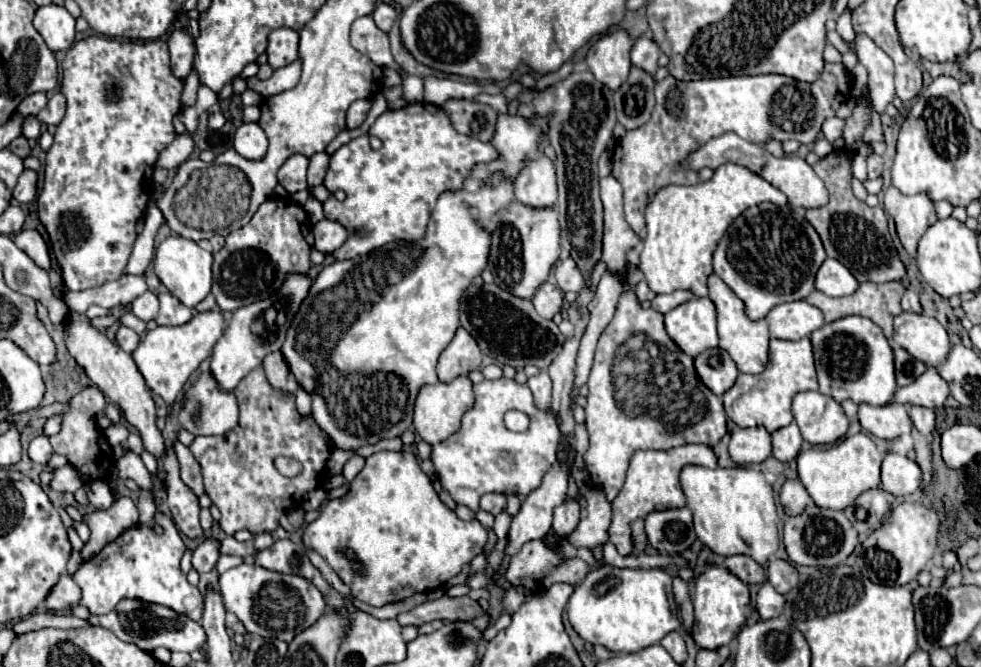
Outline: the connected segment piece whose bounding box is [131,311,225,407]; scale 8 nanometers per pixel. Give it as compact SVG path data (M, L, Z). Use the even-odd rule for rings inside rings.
M205 311L197 313L189 323L179 327L157 327L153 331L147 331L147 335L141 339L139 347L131 353L139 373L145 379L145 385L149 391L161 395L169 407L173 407L175 399L183 391L189 377L197 371L201 361L211 357L211 349L217 343L217 339L223 335L225 321L221 313Z

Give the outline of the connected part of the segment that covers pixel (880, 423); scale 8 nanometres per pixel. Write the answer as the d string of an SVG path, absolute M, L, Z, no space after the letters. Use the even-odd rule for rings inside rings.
M895 401L873 407L867 403L859 405L859 421L865 431L879 439L895 439L899 435L911 433L911 419L907 415L907 407L899 405Z

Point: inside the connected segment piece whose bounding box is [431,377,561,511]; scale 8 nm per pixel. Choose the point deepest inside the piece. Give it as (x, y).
(483, 456)

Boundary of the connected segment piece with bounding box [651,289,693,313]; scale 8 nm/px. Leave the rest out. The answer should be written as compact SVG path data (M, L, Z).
M683 289L675 291L675 293L669 293L669 295L657 295L653 301L651 301L651 307L659 313L669 313L671 309L675 309L677 305L689 301L693 297L693 293L687 293Z

